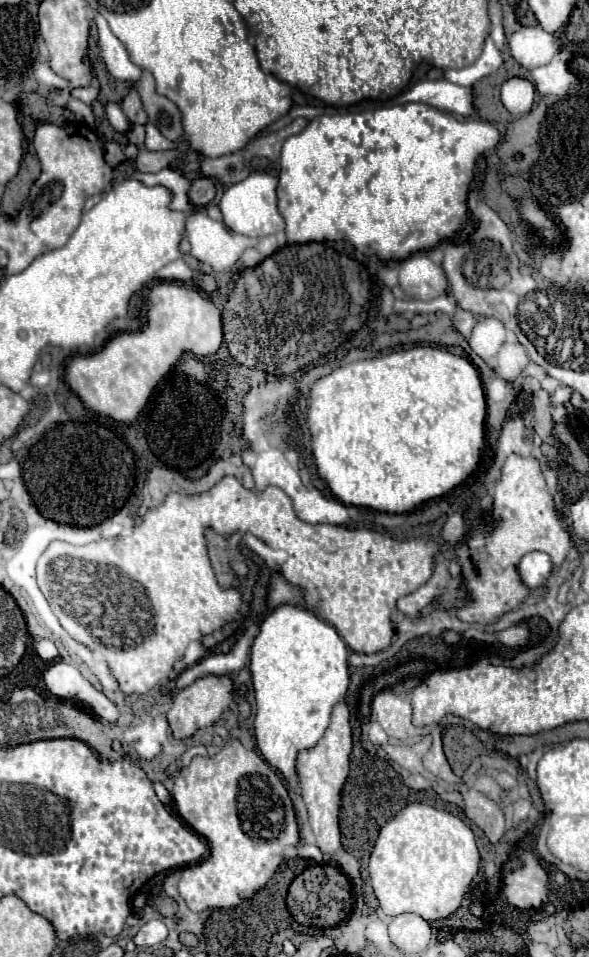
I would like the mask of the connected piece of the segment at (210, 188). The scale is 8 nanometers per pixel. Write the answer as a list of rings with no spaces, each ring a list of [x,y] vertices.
[[[196,179],[192,181],[192,187],[188,191],[188,201],[196,207],[206,207],[212,199],[214,199],[216,191],[214,191],[214,185],[210,179]]]

